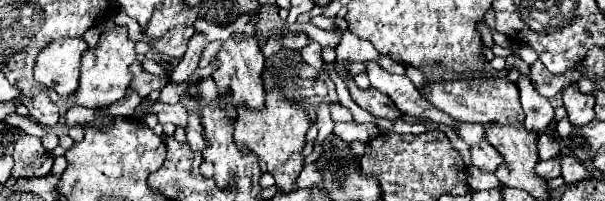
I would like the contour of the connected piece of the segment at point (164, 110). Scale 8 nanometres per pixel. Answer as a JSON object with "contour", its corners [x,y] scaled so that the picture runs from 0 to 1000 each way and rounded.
{"contour":[[[255,512],[255,532],[245,562],[258,562],[268,622],[274,622],[274,612],[301,622],[301,632],[311,622],[311,552],[307,552],[307,532],[301,532],[301,512],[291,512],[291,522]]]}

